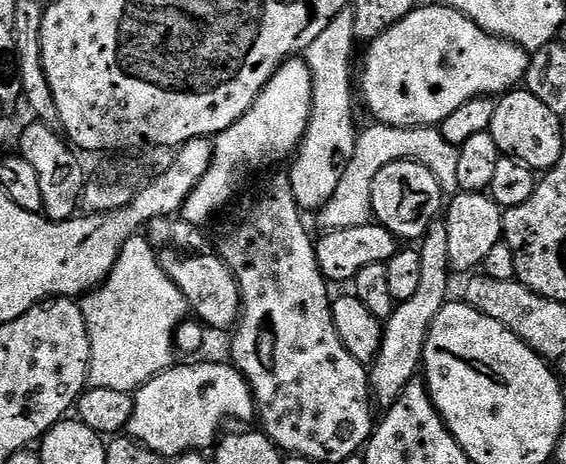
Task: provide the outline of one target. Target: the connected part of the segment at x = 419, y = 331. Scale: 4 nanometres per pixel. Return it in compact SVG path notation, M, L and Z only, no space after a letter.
M436 219L426 230L426 234L418 241L418 251L422 258L422 274L418 278L418 286L410 298L399 301L390 318L383 321L382 342L380 349L370 365L370 392L381 409L387 408L402 394L407 384L417 379L422 368L426 338L430 334L430 326L434 318L449 303L448 276L452 272L450 266L450 249L446 247L447 235L443 219Z

